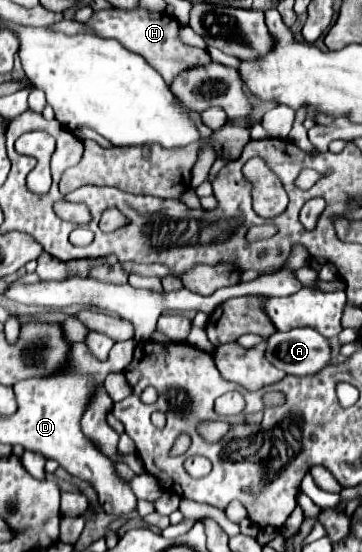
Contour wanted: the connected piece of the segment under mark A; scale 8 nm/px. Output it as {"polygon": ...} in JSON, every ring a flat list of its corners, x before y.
{"polygon":[[300,327,268,337,264,357,290,375,314,375,328,365,330,347,320,333]]}

